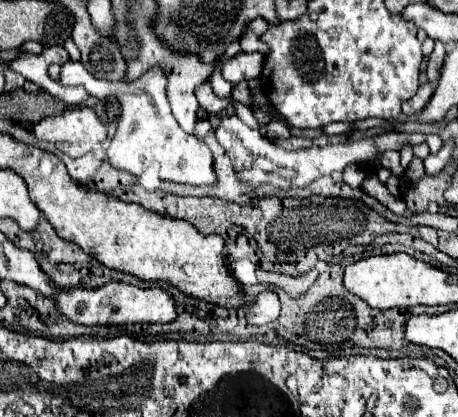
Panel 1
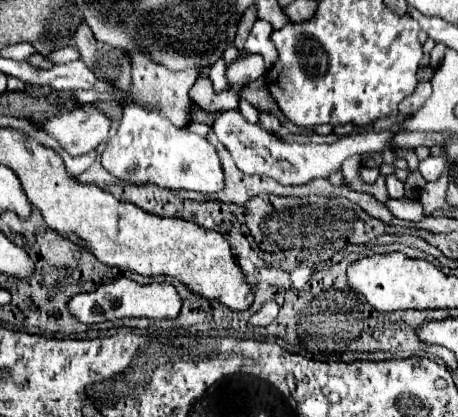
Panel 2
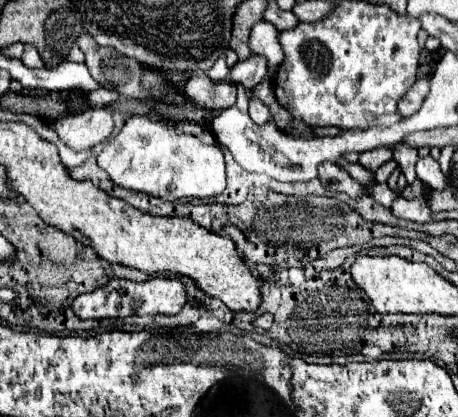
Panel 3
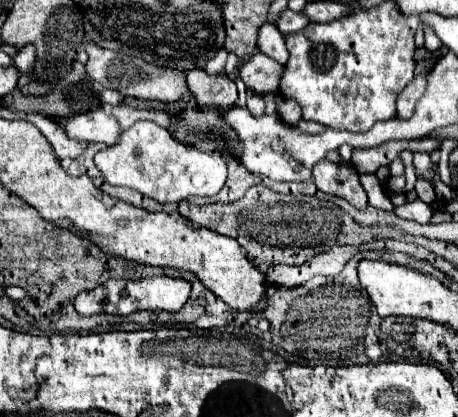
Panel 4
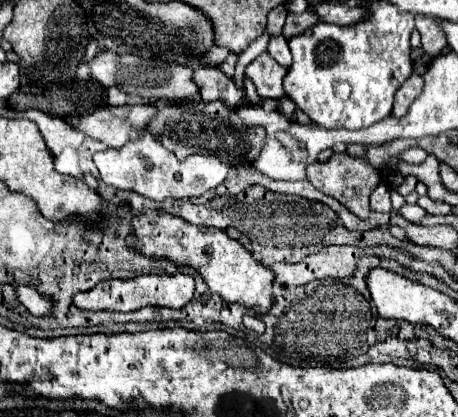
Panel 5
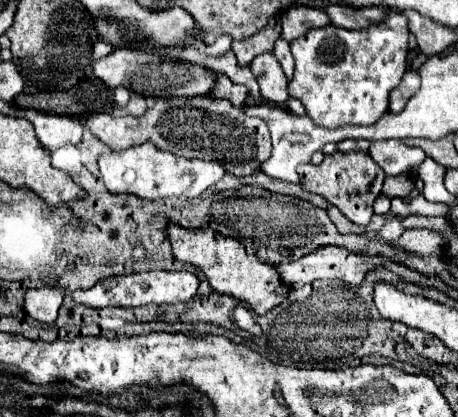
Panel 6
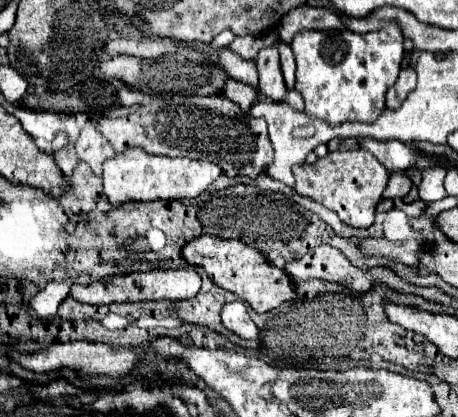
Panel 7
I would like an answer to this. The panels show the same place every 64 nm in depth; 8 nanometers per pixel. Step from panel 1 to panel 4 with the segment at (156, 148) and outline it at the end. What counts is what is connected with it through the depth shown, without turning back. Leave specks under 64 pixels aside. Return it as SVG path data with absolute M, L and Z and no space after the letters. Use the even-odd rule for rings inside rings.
M136 122L122 132L118 144L100 150L94 162L106 182L134 188L160 204L186 200L190 196L214 196L226 182L226 162L218 152L198 152L190 144L180 144L166 128L154 122Z

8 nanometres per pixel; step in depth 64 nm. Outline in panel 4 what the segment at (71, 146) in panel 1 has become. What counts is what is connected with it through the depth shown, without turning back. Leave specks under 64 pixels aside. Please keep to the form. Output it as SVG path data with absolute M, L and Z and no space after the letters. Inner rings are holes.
M104 108L68 118L68 122L64 124L64 130L68 132L68 136L72 136L76 140L104 142L106 146L116 144L116 140L120 138L120 132L122 132L118 120Z

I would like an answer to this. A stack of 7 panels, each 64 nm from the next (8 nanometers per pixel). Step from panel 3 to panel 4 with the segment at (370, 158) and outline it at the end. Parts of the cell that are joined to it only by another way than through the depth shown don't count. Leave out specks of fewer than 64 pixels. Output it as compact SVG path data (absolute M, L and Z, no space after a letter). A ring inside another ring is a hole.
M384 144L374 146L374 148L364 148L364 150L362 150L362 148L354 148L354 150L352 150L352 162L354 162L354 166L356 166L362 174L374 174L378 168L381 166L388 166L396 157L397 154L394 158L388 158L388 156L386 156Z

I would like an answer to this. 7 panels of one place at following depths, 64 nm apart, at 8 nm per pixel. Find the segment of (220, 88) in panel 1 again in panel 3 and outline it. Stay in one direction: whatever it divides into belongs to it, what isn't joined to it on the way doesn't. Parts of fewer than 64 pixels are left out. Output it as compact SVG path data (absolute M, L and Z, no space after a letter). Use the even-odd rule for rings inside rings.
M220 56L214 66L208 70L208 76L218 82L218 80L226 80L228 78L228 66L226 66L226 56Z

